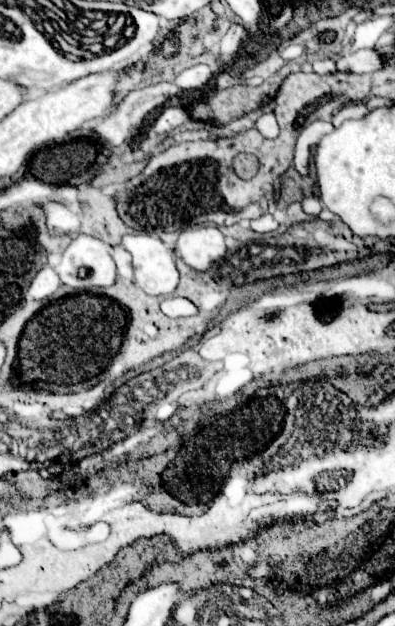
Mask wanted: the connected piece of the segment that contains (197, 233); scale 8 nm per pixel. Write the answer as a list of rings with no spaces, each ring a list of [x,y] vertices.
[[[189,227],[181,231],[177,251],[195,271],[205,273],[215,261],[227,255],[223,233],[217,227]]]

